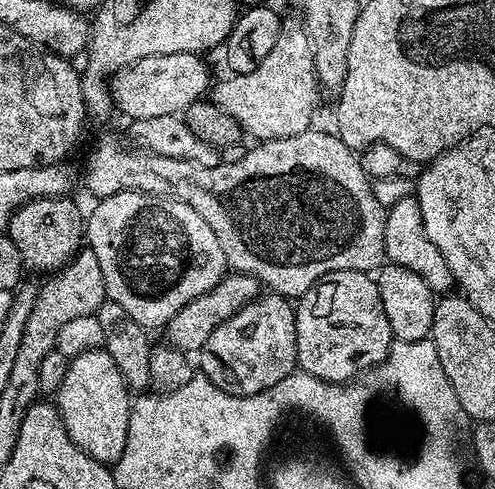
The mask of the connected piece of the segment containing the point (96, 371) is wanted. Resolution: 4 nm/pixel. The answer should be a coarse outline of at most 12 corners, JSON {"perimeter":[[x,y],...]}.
{"perimeter":[[103,347],[71,358],[54,404],[72,442],[109,467],[132,403]]}

